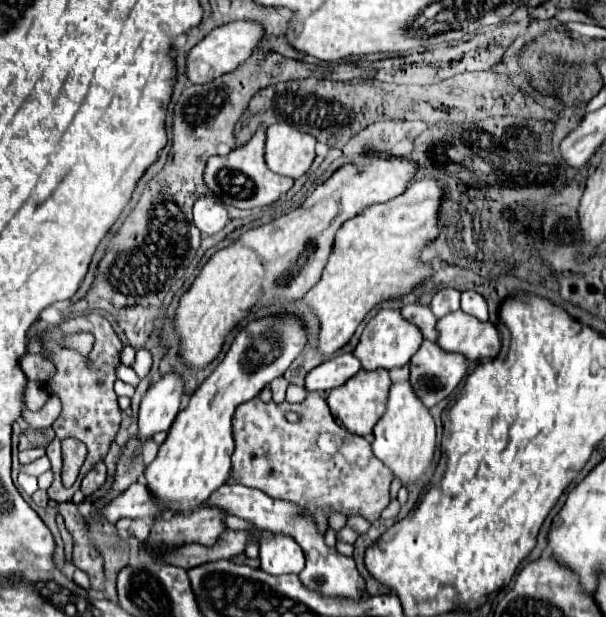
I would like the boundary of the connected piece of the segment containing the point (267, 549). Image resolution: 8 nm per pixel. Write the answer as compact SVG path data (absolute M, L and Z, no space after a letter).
M260 533L260 569L270 575L300 573L304 569L304 553L300 545L282 533Z

